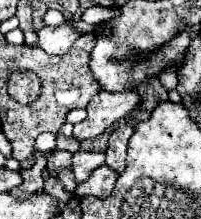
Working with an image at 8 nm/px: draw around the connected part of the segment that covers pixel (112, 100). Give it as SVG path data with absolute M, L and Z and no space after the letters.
M97 92L93 100L87 104L87 118L75 124L73 136L79 142L87 138L97 138L119 118L129 116L129 112L139 102L141 98L137 92Z

